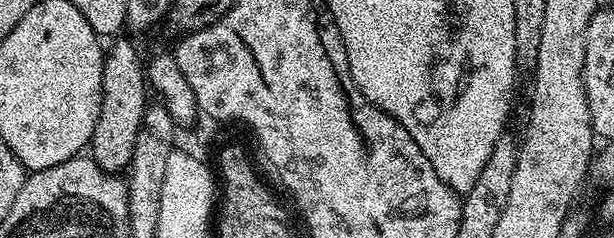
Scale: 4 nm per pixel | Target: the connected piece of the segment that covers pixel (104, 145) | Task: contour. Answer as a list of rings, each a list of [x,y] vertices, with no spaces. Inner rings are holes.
[[[116,38],[107,45],[104,57],[104,97],[100,103],[98,122],[94,126],[90,158],[103,172],[120,174],[131,165],[134,158],[134,142],[138,130],[142,126],[142,118],[146,107],[146,76],[136,63],[140,60],[140,52],[128,40]]]

